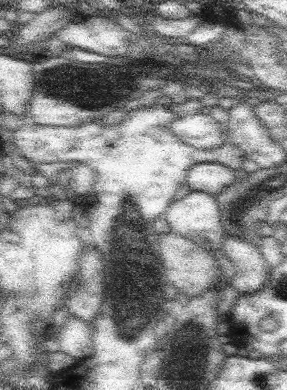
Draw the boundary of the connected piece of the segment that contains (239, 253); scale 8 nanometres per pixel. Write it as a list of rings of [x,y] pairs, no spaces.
[[[226,235],[220,249],[236,268],[237,273],[232,279],[232,286],[240,295],[255,293],[267,283],[271,266],[265,261],[261,248],[257,245],[237,235]]]

